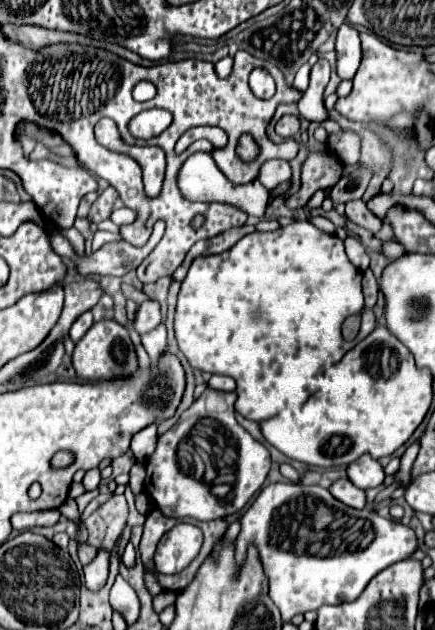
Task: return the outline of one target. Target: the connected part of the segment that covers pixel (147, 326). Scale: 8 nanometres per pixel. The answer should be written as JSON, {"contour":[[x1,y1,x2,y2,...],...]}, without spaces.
{"contour":[[147,300,145,304,139,306,137,322,135,322,135,330,139,334,151,332,159,322,161,322,161,310,159,310,159,304,155,300]]}

